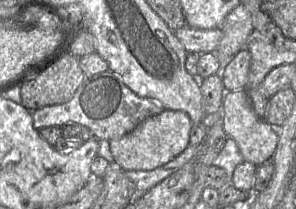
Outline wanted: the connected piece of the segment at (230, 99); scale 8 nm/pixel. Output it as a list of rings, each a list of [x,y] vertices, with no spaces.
[[[246,90],[225,92],[222,111],[224,131],[227,137],[232,138],[237,143],[244,161],[258,166],[267,160],[272,160],[278,143],[277,128],[256,114]]]

